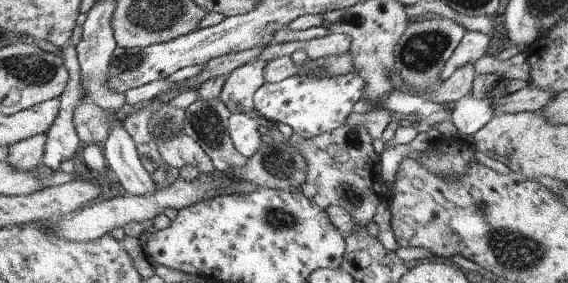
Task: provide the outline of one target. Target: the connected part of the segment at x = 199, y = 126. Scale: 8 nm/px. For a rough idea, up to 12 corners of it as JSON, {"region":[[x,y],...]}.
{"region":[[203,96],[186,109],[184,134],[230,175],[249,161],[229,135],[231,112]]}

